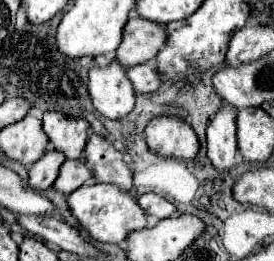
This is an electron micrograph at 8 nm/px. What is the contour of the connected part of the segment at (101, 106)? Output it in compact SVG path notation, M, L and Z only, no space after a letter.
M117 60L105 68L93 66L87 90L93 108L109 120L123 120L133 110L135 92L125 76L125 68Z

